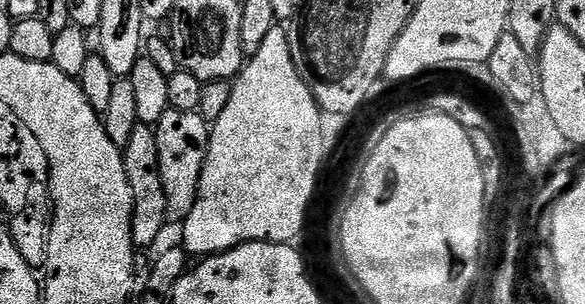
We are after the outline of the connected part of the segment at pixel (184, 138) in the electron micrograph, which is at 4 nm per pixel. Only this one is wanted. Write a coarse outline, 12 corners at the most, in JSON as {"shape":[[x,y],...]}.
{"shape":[[169,109],[154,135],[166,216],[196,204],[211,123]]}

